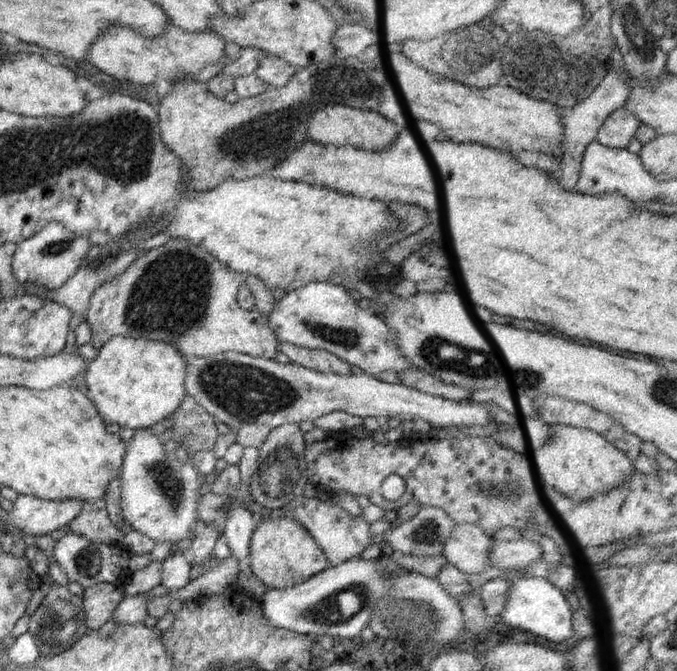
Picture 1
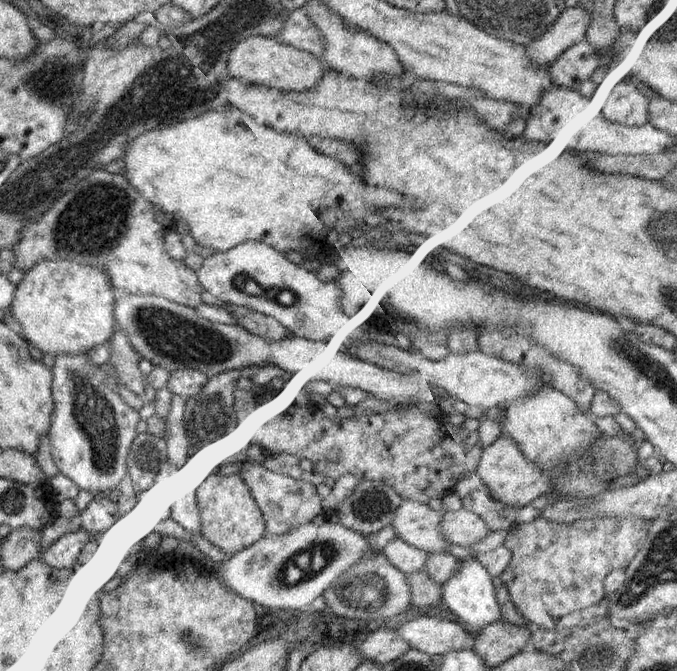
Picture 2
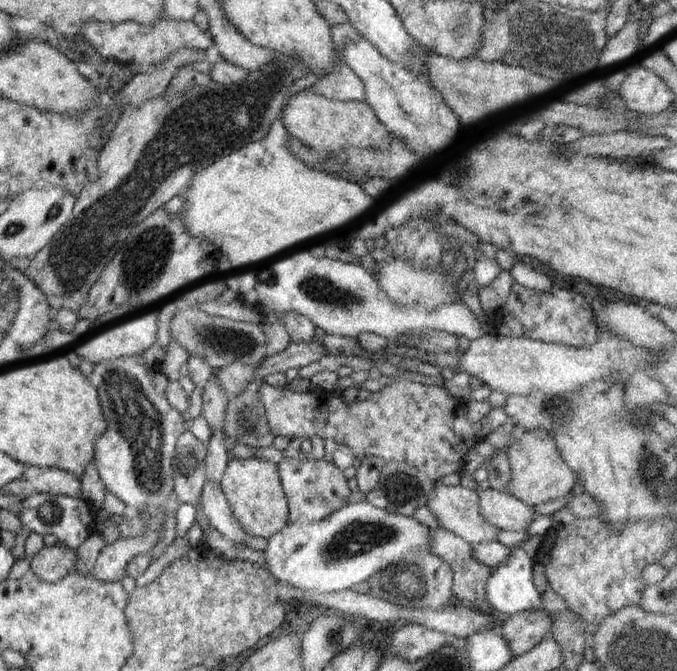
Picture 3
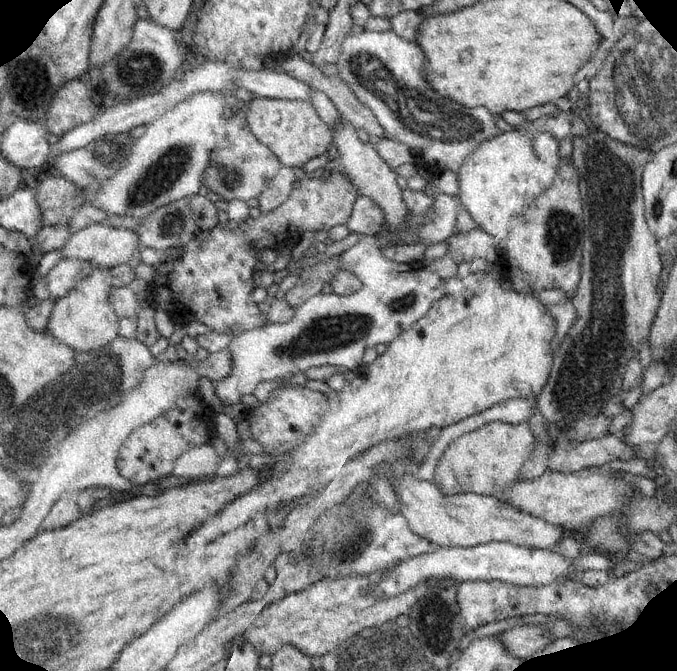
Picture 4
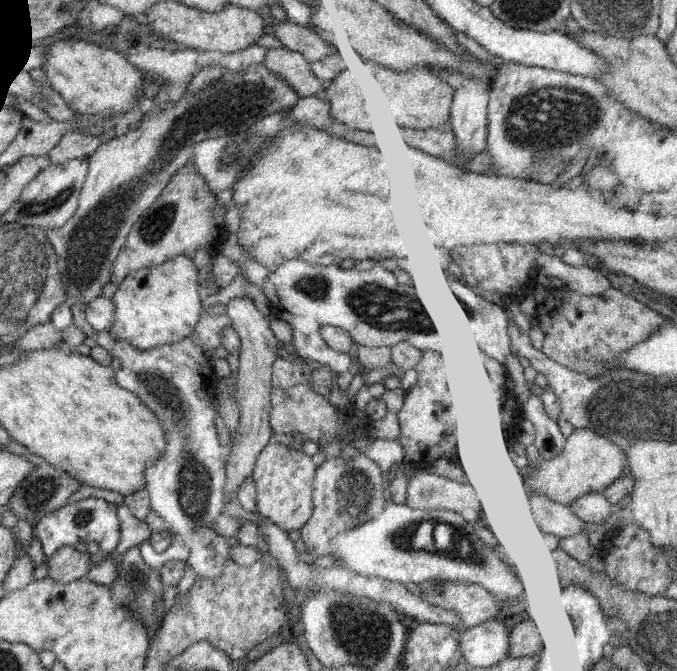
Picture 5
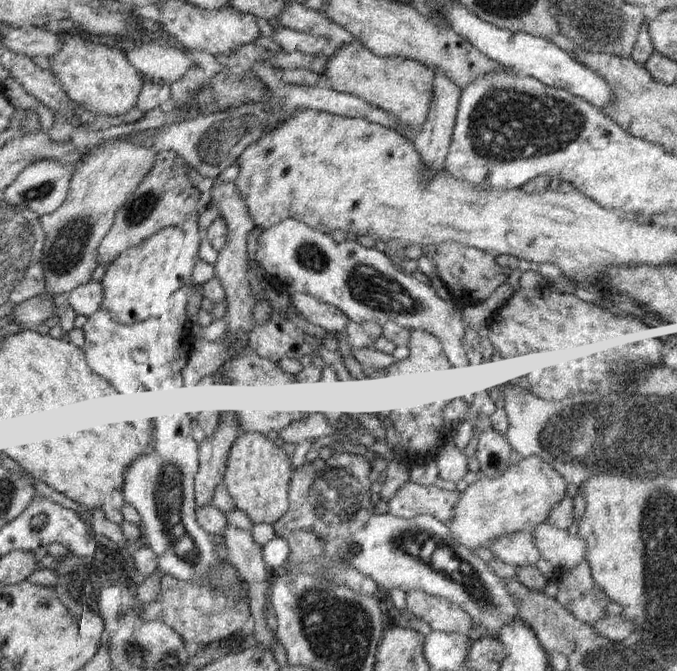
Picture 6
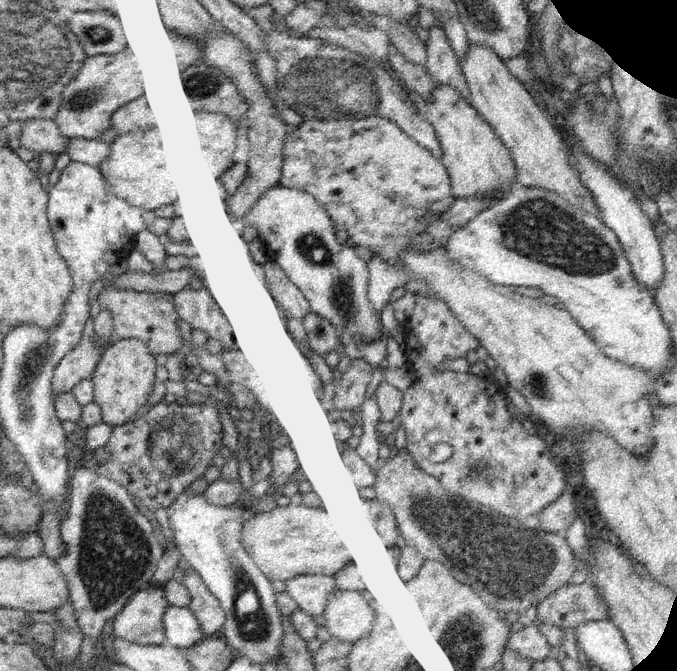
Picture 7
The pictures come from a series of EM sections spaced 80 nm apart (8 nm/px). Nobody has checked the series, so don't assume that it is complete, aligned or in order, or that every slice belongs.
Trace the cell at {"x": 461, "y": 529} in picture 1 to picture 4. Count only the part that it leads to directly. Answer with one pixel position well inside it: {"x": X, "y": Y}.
{"x": 108, "y": 246}

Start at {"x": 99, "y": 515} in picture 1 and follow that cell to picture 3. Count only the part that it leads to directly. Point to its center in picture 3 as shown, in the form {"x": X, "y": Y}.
{"x": 55, "y": 481}

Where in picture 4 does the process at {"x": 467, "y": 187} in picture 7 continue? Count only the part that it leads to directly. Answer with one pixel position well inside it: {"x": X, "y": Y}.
{"x": 485, "y": 460}

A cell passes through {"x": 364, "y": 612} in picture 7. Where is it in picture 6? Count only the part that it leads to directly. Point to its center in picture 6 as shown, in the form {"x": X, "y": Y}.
{"x": 562, "y": 549}

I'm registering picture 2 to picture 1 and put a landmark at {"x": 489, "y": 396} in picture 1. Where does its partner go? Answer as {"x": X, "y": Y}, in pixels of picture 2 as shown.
{"x": 416, "y": 349}

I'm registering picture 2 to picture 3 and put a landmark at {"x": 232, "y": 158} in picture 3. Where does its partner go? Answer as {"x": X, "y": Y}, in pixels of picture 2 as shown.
{"x": 194, "y": 126}

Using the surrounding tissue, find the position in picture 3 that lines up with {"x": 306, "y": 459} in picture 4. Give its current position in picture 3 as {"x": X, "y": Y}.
{"x": 441, "y": 206}

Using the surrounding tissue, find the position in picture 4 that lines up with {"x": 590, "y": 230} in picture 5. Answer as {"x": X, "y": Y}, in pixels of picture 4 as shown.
{"x": 224, "y": 507}

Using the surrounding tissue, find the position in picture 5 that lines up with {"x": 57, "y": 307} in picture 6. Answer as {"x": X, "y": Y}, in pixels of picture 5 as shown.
{"x": 79, "y": 326}

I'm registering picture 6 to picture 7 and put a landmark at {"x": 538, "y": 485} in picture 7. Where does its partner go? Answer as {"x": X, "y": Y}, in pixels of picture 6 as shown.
{"x": 646, "y": 356}

